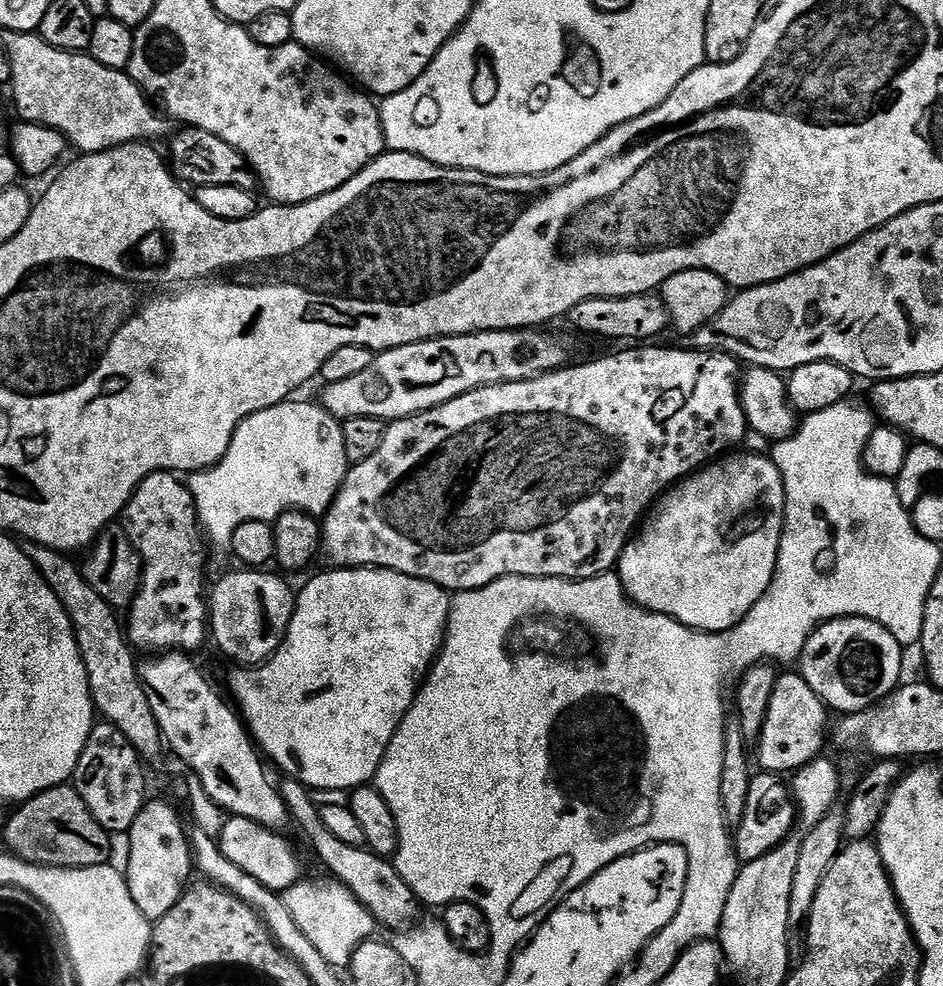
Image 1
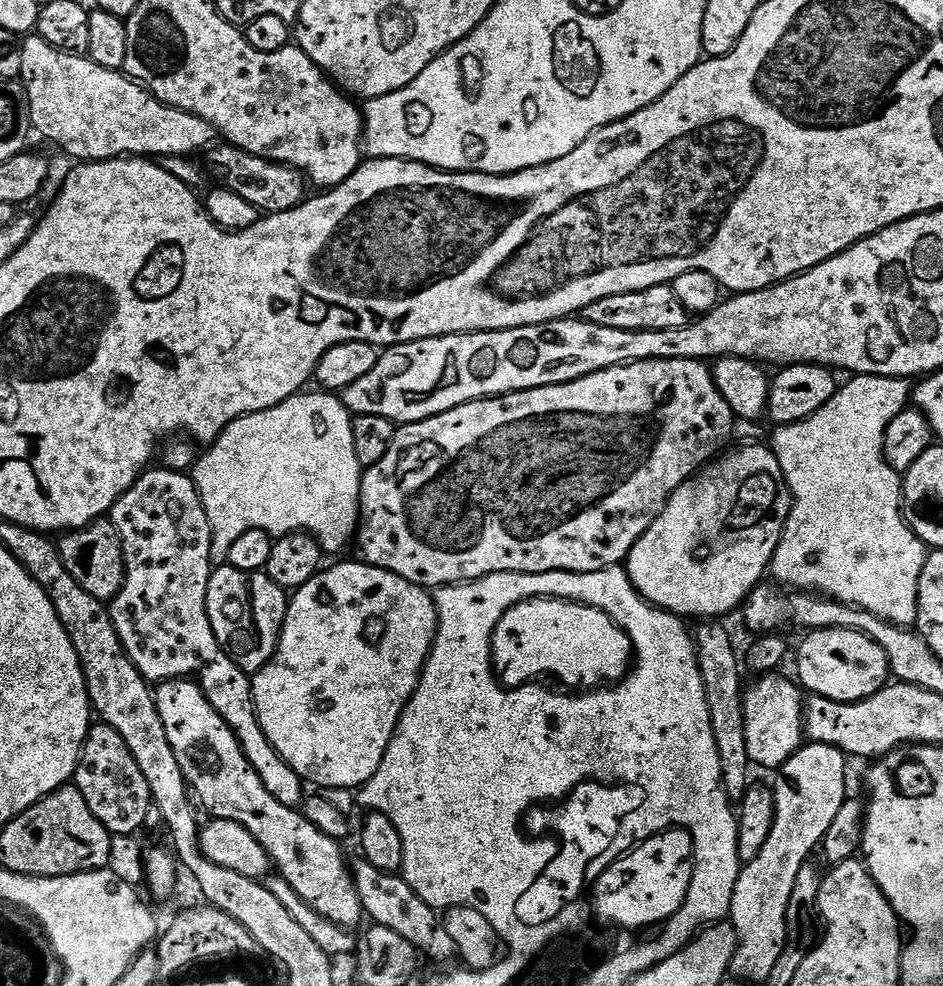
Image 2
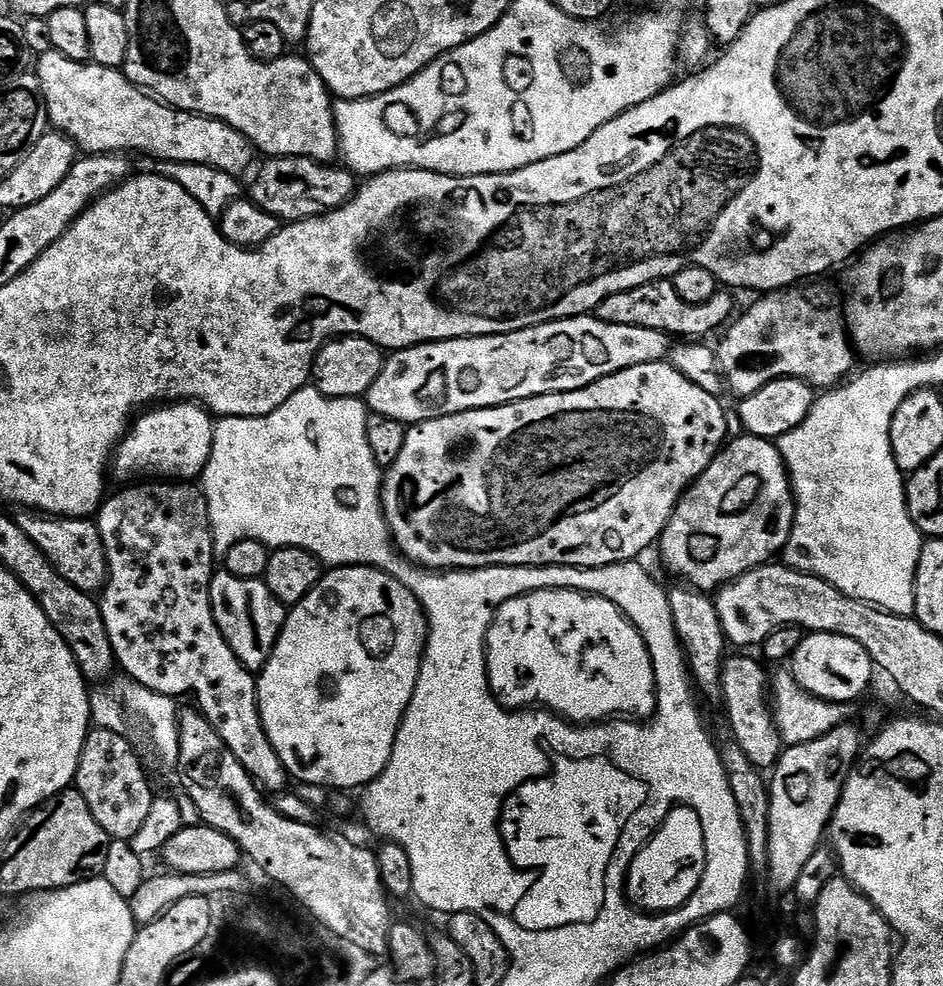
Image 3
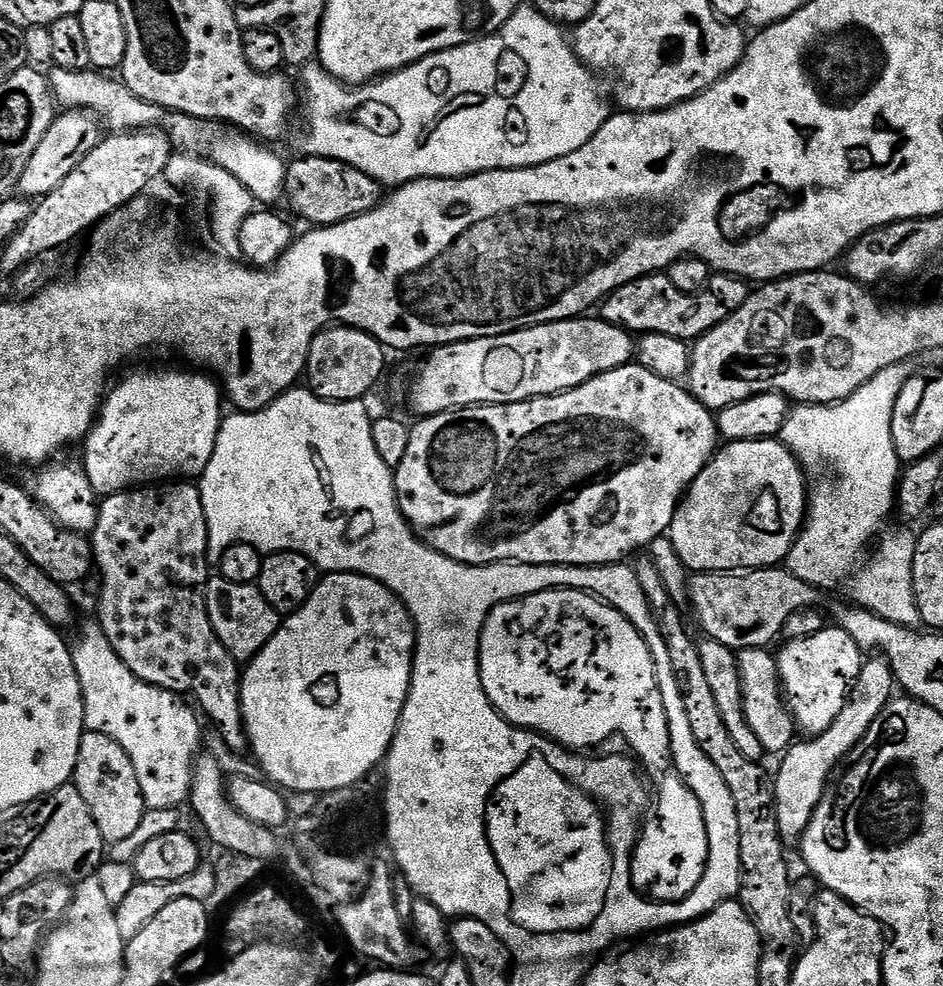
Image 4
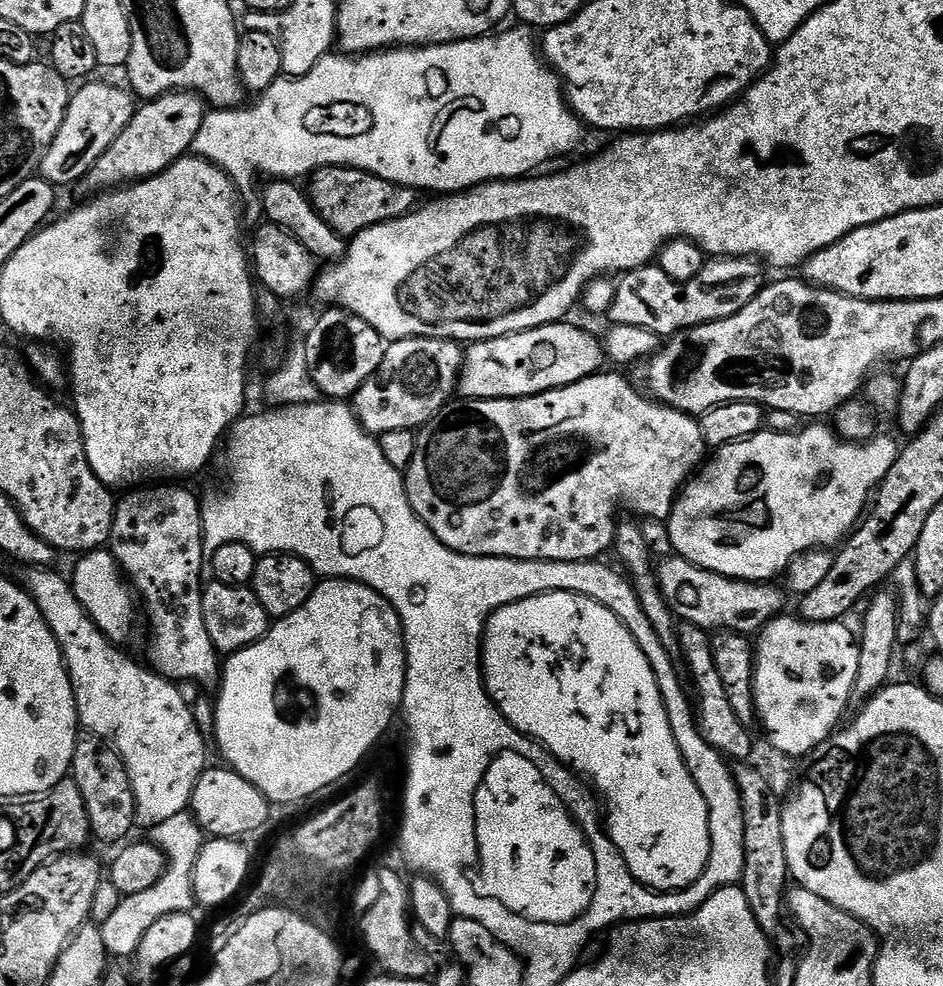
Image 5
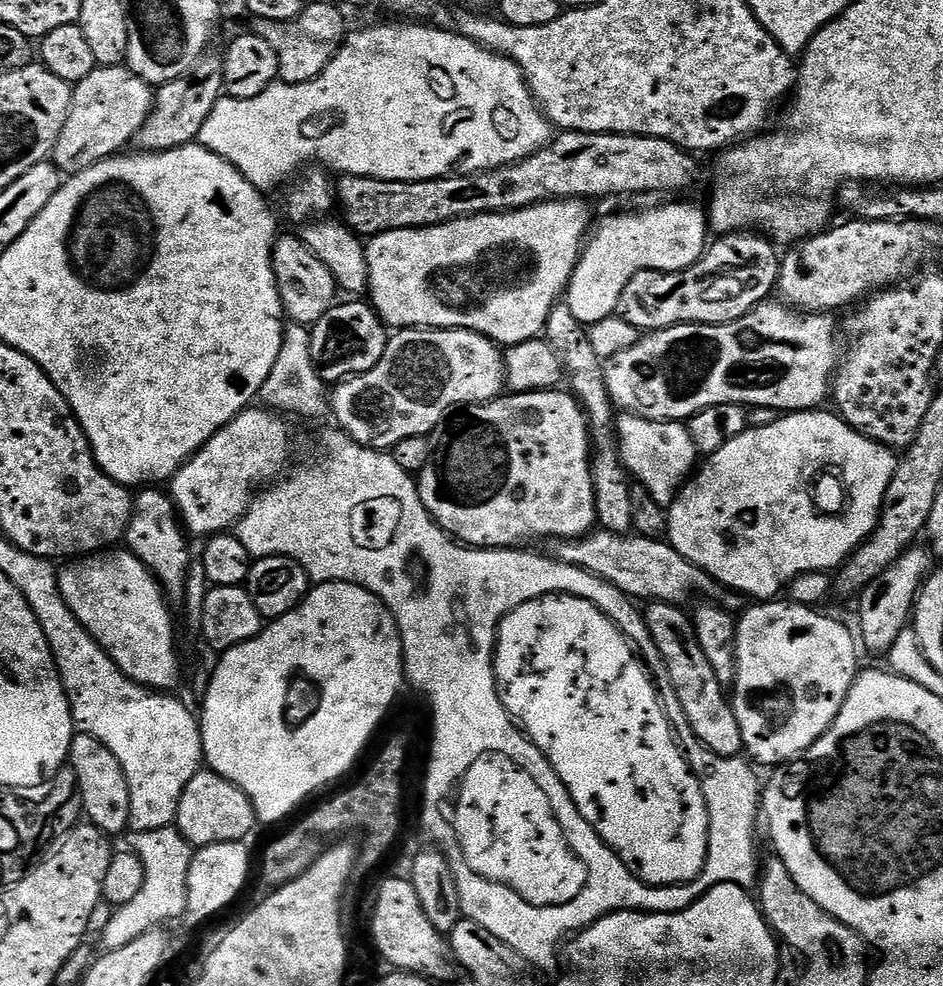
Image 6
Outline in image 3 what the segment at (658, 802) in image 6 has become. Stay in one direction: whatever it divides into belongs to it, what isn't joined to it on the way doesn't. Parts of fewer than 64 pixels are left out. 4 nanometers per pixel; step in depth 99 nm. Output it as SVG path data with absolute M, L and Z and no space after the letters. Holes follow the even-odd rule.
M550 588L541 591L536 598L536 604L540 608L534 609L533 612L524 612L521 616L493 615L492 625L488 627L488 639L486 641L488 686L492 689L492 695L500 701L501 705L513 710L528 710L533 706L539 706L541 709L547 710L571 723L579 724L594 724L605 719L623 716L636 720L649 719L656 711L657 706L653 662L645 640L637 628L629 623L624 613L618 610L618 606L614 602L601 600L599 596L591 596L588 592L573 592L571 588ZM688 810L683 814L684 824L672 824L673 822L661 824L644 843L644 847L636 853L628 868L627 895L634 901L637 909L649 914L681 908L694 894L704 873L706 846L702 822L698 822L696 812Z

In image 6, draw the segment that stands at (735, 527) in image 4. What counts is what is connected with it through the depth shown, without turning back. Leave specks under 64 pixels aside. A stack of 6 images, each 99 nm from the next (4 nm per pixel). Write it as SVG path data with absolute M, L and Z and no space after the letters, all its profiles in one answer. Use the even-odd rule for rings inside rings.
M824 411L790 412L777 415L774 422L768 424L760 422L757 428L756 425L749 426L742 434L738 434L738 438L730 438L726 446L719 448L713 456L707 457L681 488L676 501L667 509L667 543L671 544L674 550L678 550L678 554L682 554L684 560L689 560L694 566L701 568L706 575L712 577L717 585L737 594L743 594L745 597L756 596L752 598L760 602L768 602L779 597L797 576L807 572L831 573L839 569L840 565L856 551L857 546L863 544L868 539L868 535L876 529L876 520L880 517L880 507L890 486L890 478L896 469L898 456L893 449L874 442L858 430L854 430L835 411Z

